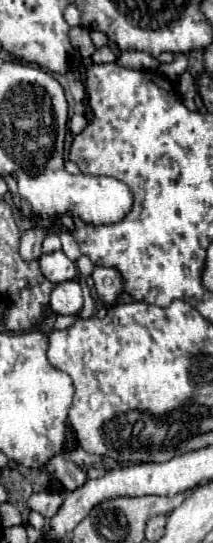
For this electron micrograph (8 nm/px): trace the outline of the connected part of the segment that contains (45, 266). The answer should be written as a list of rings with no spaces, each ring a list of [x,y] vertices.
[[[53,252],[53,254],[43,254],[41,260],[41,270],[43,270],[43,276],[47,280],[51,280],[53,284],[59,284],[59,282],[67,282],[67,280],[73,280],[77,276],[77,266],[73,260],[69,260],[63,252]]]

